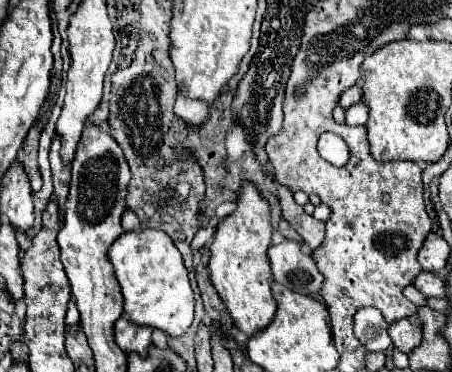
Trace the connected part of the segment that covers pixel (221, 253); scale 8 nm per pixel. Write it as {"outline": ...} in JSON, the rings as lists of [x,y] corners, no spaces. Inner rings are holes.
{"outline":[[[244,181],[242,189],[238,193],[236,211],[226,215],[216,225],[216,235],[210,251],[210,279],[216,287],[220,299],[224,301],[234,325],[246,333],[246,337],[252,337],[262,327],[266,327],[276,311],[276,301],[270,293],[272,273],[270,273],[270,261],[268,261],[268,247],[272,243],[272,223],[270,223],[270,205],[258,191],[258,187],[252,181]]]}

